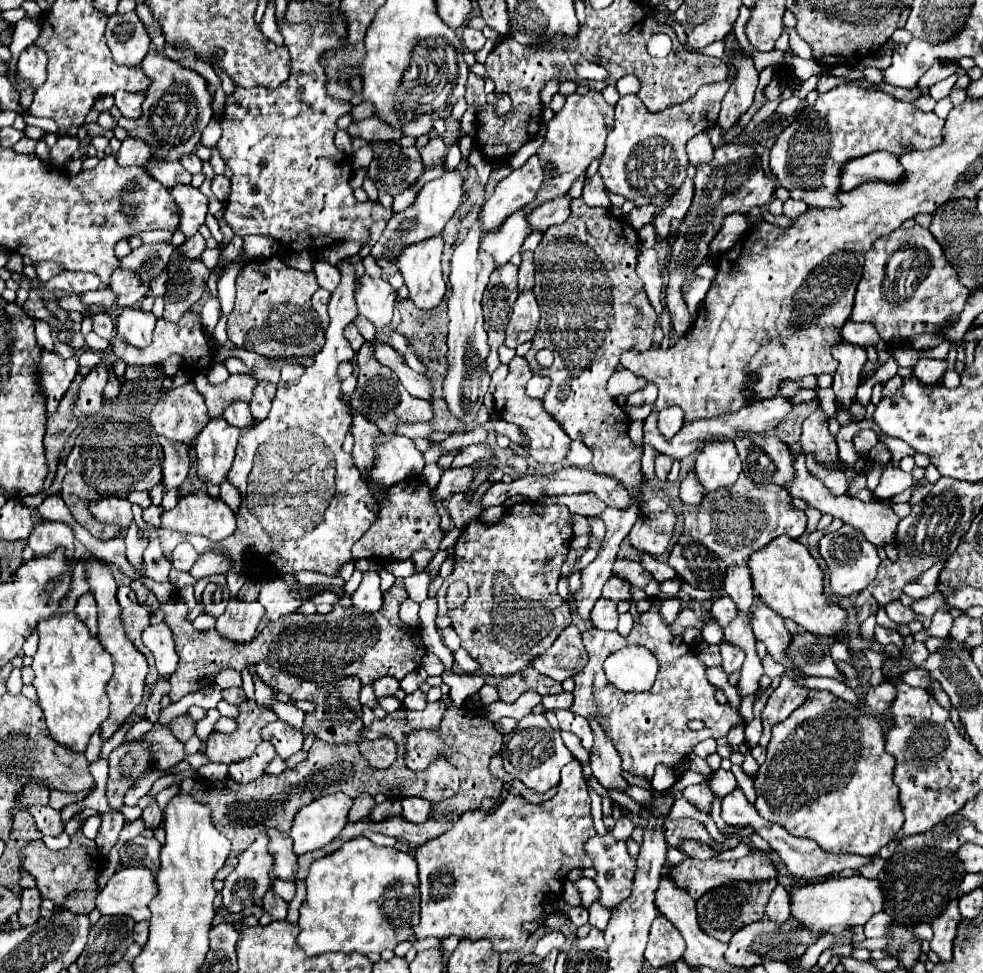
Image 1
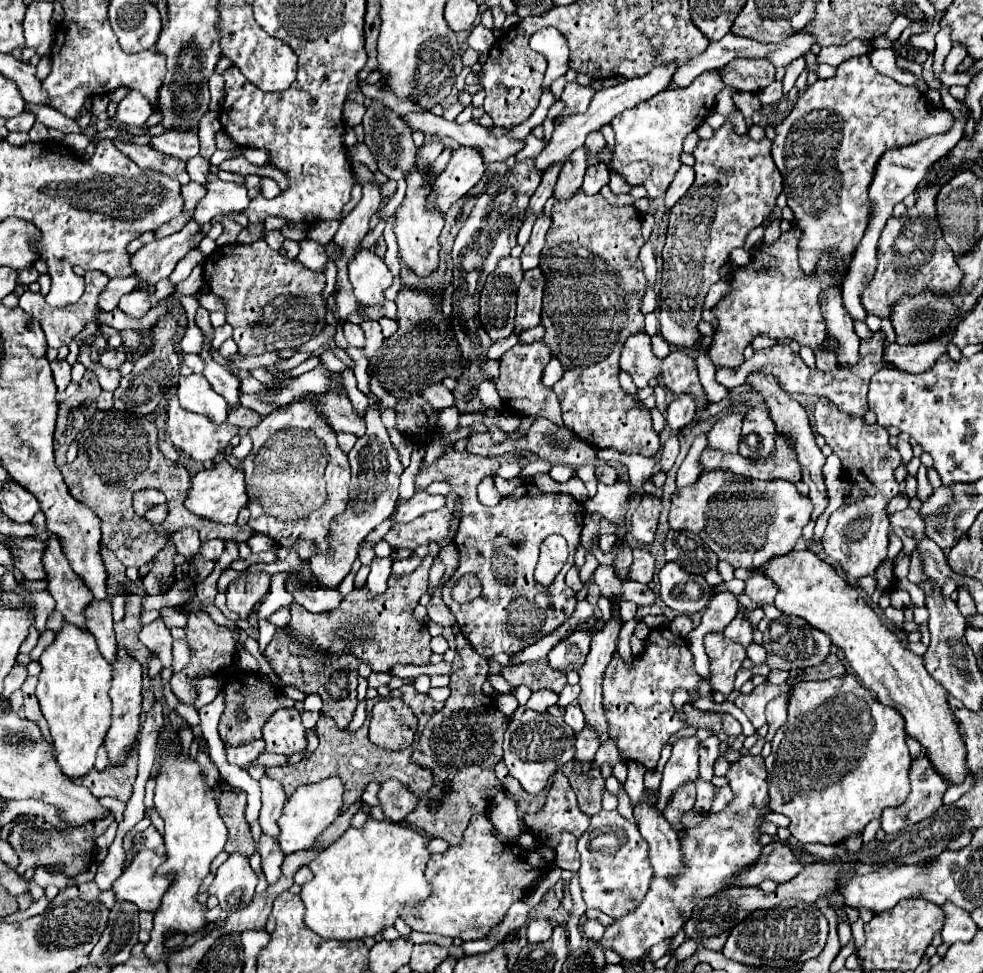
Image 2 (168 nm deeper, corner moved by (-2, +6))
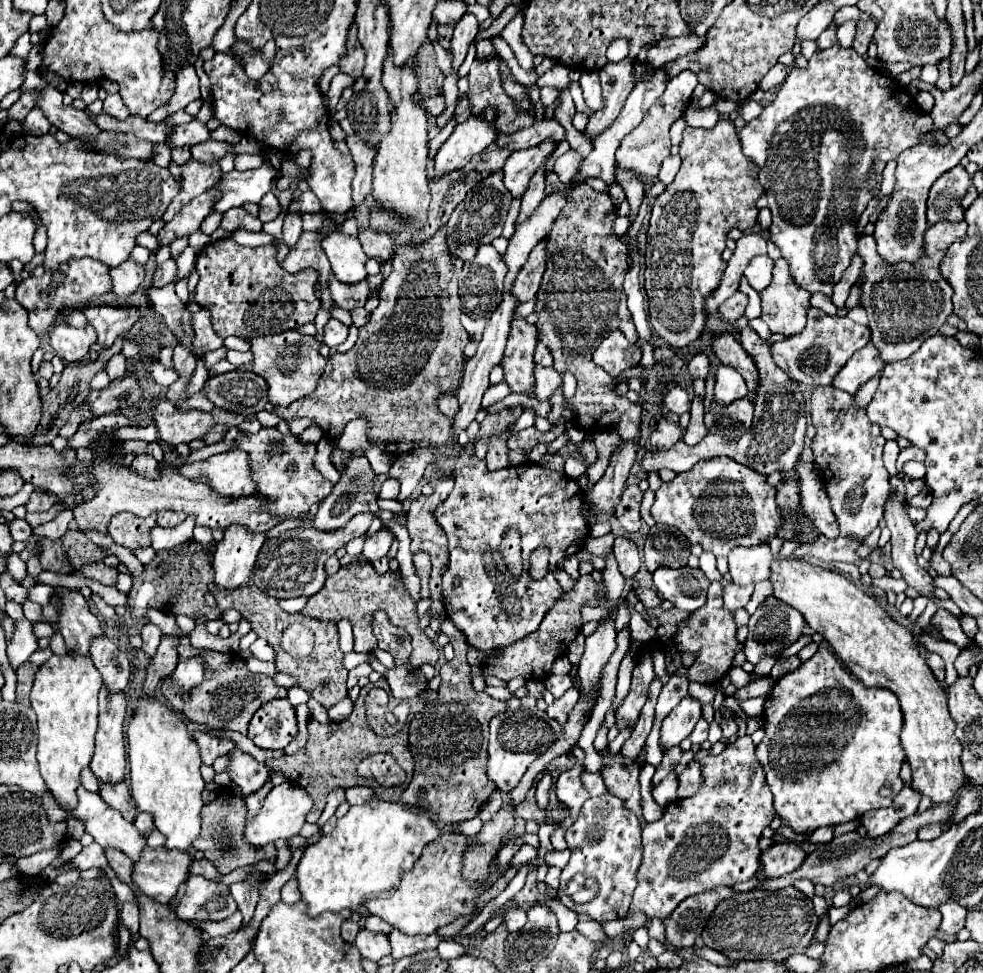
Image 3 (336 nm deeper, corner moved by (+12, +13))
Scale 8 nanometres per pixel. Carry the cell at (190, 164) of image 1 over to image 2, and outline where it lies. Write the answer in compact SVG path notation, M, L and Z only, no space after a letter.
M165 132L151 138L151 148L179 160L189 160L199 154L199 138L195 132Z

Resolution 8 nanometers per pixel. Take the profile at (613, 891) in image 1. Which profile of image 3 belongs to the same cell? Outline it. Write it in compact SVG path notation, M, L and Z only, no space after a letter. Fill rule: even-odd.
M605 791L601 797L591 797L581 807L581 813L577 821L567 829L565 841L571 849L571 859L561 871L561 885L559 885L559 901L575 911L585 913L593 921L613 921L627 917L631 895L637 885L637 869L641 865L641 825L633 811L623 807L623 801L619 797L613 797L609 791ZM575 875L583 875L585 885L593 885L593 897L587 901L581 901L581 893L571 897L567 893L567 885Z

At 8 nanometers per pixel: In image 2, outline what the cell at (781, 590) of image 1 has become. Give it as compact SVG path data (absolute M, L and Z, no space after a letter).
M791 550L765 564L765 574L779 586L775 606L789 616L807 620L813 628L827 632L835 646L839 646L853 668L859 682L875 692L877 700L895 708L903 720L905 730L927 750L933 766L949 782L963 782L967 774L965 744L959 734L959 724L951 716L945 700L945 688L935 682L923 668L923 658L909 652L899 638L877 618L855 588L851 588L831 564L817 558L811 550Z

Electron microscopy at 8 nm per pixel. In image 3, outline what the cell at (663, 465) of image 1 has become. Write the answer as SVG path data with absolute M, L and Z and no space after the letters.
M661 417L655 425L653 435L651 435L651 445L653 447L671 447L677 441L681 441L683 435L685 435L685 429L677 421Z

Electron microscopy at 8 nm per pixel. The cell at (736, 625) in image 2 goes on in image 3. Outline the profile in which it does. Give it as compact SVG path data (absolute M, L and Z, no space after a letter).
M729 583L723 589L723 599L725 599L725 609L729 609L731 613L735 613L735 609L747 605L747 601L751 599L755 585L733 585Z

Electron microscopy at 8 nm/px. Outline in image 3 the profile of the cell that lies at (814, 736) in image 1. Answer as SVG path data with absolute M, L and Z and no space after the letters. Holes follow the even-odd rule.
M819 647L809 661L799 665L799 669L789 671L775 681L765 699L763 719L765 737L757 745L757 759L765 769L777 815L785 819L795 833L855 821L871 809L889 807L893 797L901 791L903 781L899 771L907 757L899 743L903 713L897 695L889 689L861 685L861 681L839 663L831 649ZM883 783L893 785L893 797L879 795Z

